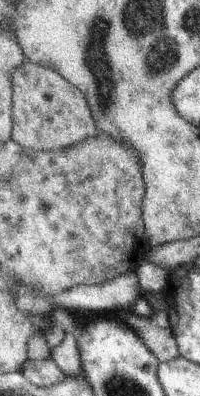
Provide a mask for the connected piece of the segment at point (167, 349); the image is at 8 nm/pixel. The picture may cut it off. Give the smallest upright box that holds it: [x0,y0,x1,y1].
[123,314,180,362]

